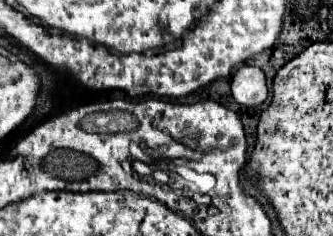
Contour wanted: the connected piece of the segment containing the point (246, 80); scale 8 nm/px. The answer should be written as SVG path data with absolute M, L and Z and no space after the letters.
M242 65L234 75L232 75L232 97L238 105L254 107L266 101L268 97L268 87L266 87L266 77L262 69L254 65Z

